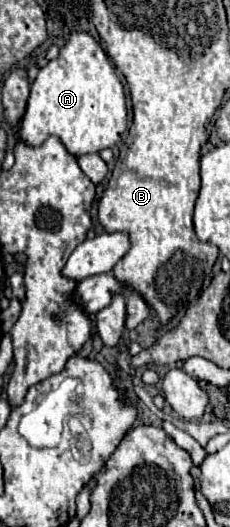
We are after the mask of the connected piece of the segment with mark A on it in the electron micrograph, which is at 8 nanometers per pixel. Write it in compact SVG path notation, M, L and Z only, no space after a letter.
M88 33L70 35L60 57L48 61L30 85L28 105L20 121L20 141L38 147L50 135L58 135L68 153L80 157L114 147L124 131L124 89L108 55Z

